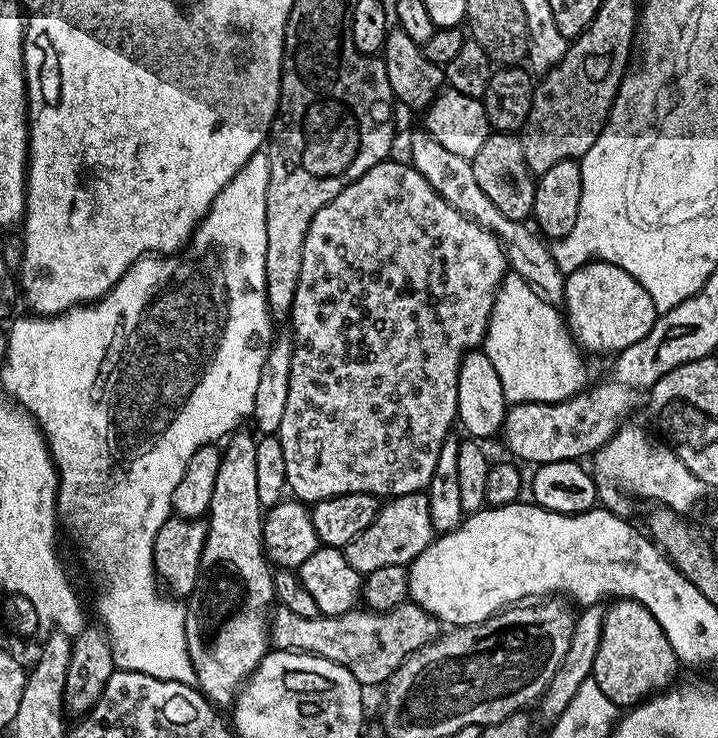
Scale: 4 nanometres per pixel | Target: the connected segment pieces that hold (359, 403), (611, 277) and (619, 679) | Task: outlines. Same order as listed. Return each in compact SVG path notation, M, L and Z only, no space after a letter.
M395 158L366 170L362 178L350 182L350 186L343 188L329 204L318 210L318 214L314 214L314 222L310 222L310 230L306 230L306 242L302 246L302 274L298 274L298 290L292 303L290 335L293 358L290 362L286 412L278 433L280 452L284 455L284 476L292 491L289 493L295 499L315 502L338 494L370 494L391 498L427 489L434 466L438 466L442 442L453 431L457 419L460 360L465 352L483 345L496 295L508 271L508 260L498 238L490 234L490 230L478 226L478 222L454 210L454 206L442 199L434 186L430 186L430 182L426 182L426 178L422 178L411 163L399 164Z
M597 259L589 260L578 270L565 275L562 308L573 340L585 353L618 354L626 350L626 346L634 346L638 338L646 338L658 315L650 294L642 290L633 276L618 266Z
M627 598L617 599L613 604L616 605L612 609L609 607L604 613L602 642L598 642L598 652L594 654L590 678L598 682L598 690L602 690L602 694L606 694L606 698L610 698L610 702L614 702L617 709L627 710L639 704L641 700L665 691L673 683L672 675L675 674L676 668L678 669L678 661L662 626L654 622L654 614L650 614L646 606Z

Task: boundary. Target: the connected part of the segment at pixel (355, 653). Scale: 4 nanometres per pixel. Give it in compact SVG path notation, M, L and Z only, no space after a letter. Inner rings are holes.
M411 602L385 612L353 610L341 616L319 615L314 618L302 618L302 614L294 614L294 610L280 606L270 616L270 644L273 649L309 652L312 656L326 658L350 670L361 686L383 685L399 670L402 661L435 640L441 632L441 621Z

